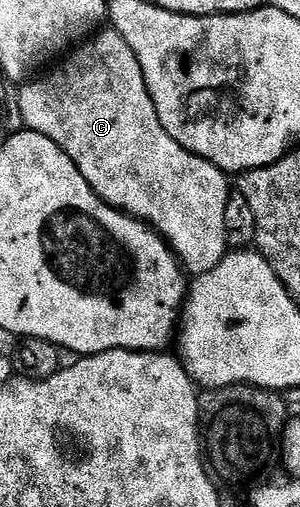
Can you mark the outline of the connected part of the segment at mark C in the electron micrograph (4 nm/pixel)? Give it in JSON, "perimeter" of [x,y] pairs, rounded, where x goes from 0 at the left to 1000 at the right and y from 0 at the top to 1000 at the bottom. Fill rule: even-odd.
{"perimeter":[[[353,55],[283,77],[207,120],[153,142],[170,146],[143,144],[127,150],[143,154],[117,152],[63,176],[77,176],[60,185],[70,247],[183,280],[363,406],[430,422],[437,430],[463,430],[527,456],[637,542],[657,544],[720,529],[760,499],[747,422],[773,381],[770,361],[767,367],[753,361],[757,345],[743,337],[723,335],[693,316],[627,300],[560,268],[520,229],[453,103],[427,95],[413,71],[400,71],[390,59]]]}

